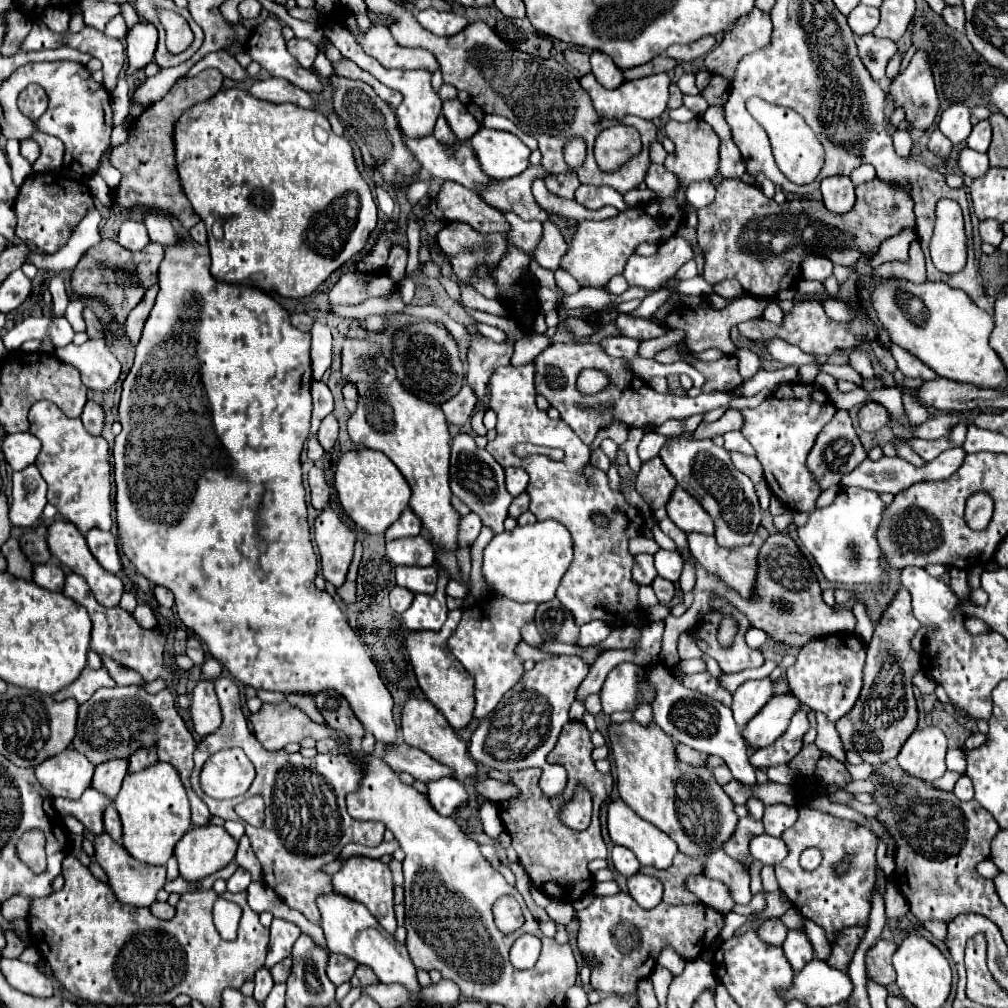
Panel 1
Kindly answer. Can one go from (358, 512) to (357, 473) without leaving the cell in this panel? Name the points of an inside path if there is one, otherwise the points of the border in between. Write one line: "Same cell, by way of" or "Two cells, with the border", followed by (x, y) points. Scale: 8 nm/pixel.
Same cell, by way of (356, 493)

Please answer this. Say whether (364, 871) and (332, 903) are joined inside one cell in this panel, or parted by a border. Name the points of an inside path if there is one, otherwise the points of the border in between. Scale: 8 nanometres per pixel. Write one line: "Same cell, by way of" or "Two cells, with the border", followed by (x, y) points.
Two cells, with the border (333, 890), (343, 896), (350, 897), (350, 899), (362, 902), (378, 920), (378, 923), (388, 933), (393, 934)

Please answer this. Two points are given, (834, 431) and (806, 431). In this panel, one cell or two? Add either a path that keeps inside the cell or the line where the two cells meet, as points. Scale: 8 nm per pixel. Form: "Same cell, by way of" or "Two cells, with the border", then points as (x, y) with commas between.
Two cells, with the border (821, 490), (814, 474), (811, 474), (811, 471), (808, 469), (807, 458), (820, 431), (834, 418), (837, 409)

